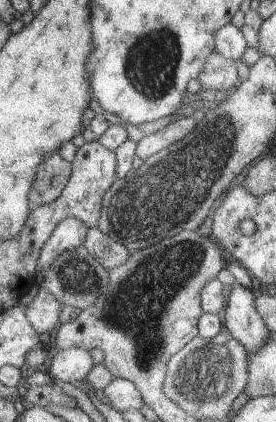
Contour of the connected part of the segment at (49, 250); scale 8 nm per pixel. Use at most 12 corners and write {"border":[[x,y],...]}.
{"border":[[75,218],[57,224],[38,259],[44,277],[61,252],[84,245],[88,229]]}

